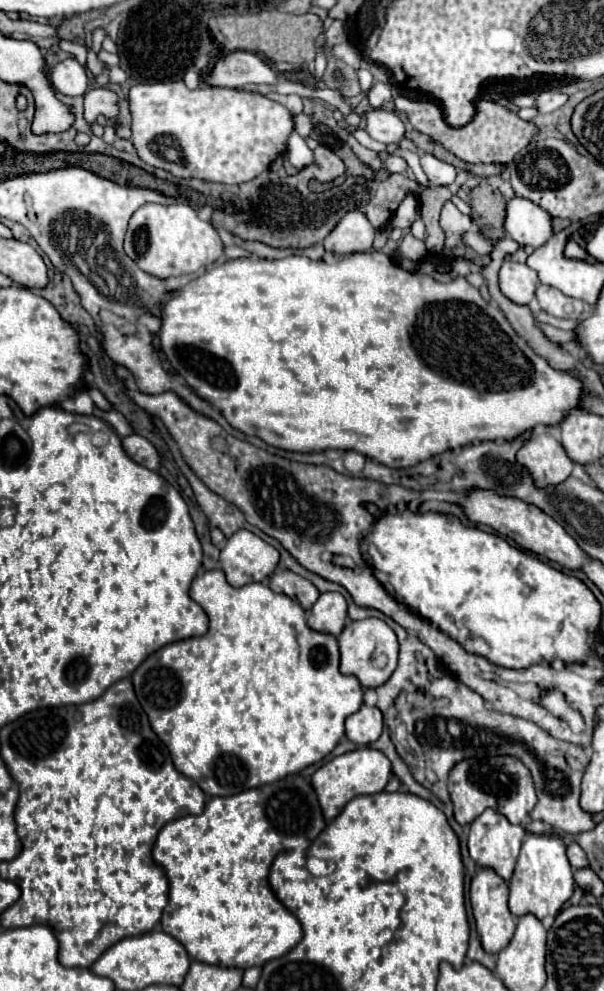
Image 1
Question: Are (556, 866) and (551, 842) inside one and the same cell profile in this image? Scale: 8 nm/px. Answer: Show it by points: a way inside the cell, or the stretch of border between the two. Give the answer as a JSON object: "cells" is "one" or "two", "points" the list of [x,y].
{"cells":"one","points":[[550,854]]}

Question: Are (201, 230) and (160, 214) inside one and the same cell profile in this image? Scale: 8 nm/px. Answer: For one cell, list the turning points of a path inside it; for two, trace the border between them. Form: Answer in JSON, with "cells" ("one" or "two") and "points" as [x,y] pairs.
{"cells":"one","points":[[194,231]]}

